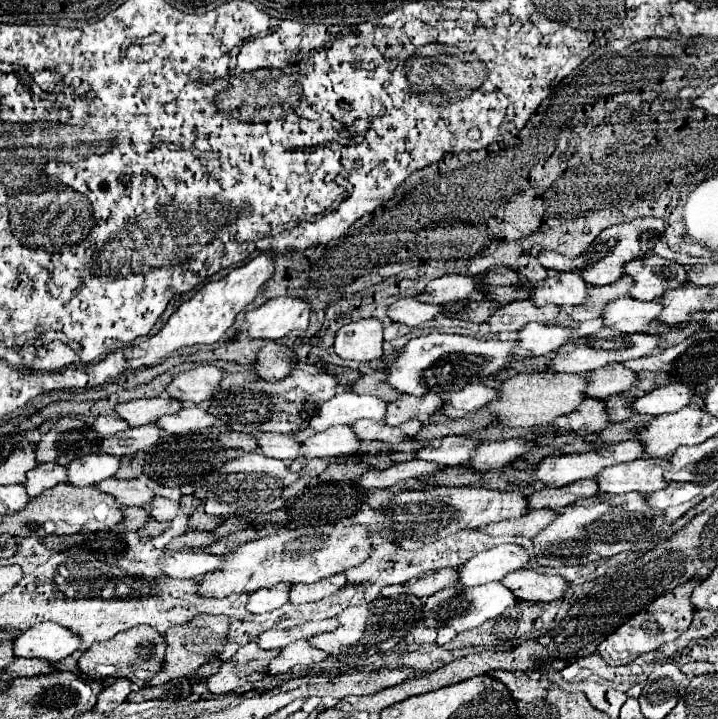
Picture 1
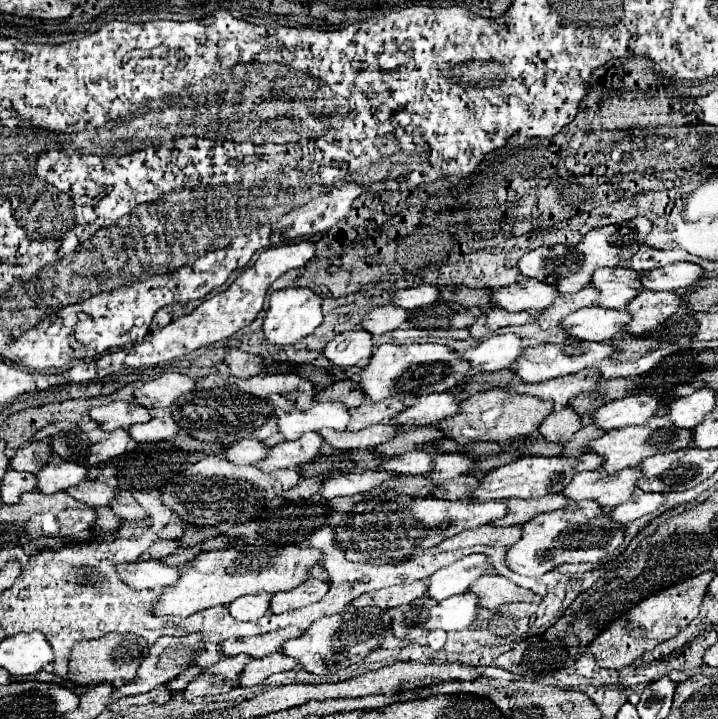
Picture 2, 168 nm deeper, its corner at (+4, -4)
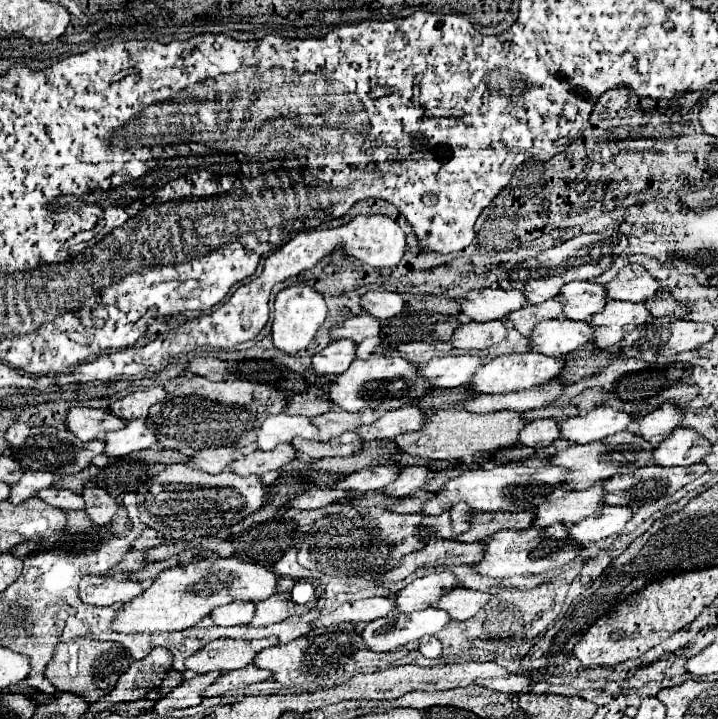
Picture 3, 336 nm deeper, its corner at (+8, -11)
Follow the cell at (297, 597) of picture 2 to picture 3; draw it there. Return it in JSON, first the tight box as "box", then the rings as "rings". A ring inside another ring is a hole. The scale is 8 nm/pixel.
{"box":[248,593,316,627],"rings":[[[276,593],[270,599],[264,599],[256,605],[256,613],[252,621],[248,623],[250,627],[266,627],[270,623],[284,621],[290,615],[300,615],[316,607],[316,601],[310,601],[306,605],[296,605],[294,601],[286,599],[286,593]]]}

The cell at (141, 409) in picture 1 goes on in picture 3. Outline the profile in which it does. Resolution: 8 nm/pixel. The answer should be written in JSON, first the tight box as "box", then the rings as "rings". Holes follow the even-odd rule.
{"box":[64,407,124,441],"rings":[[[72,407],[64,423],[68,431],[74,433],[80,441],[102,439],[104,433],[124,427],[124,423],[116,419],[116,415],[104,409],[86,409],[86,407]]]}

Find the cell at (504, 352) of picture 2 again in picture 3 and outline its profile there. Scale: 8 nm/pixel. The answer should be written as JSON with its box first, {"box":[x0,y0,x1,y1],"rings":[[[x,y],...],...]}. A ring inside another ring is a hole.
{"box":[418,355,482,389],"rings":[[[446,355],[418,365],[418,375],[424,377],[430,383],[430,387],[438,387],[438,389],[464,387],[464,383],[468,383],[472,371],[476,371],[480,363],[482,363],[480,357]]]}

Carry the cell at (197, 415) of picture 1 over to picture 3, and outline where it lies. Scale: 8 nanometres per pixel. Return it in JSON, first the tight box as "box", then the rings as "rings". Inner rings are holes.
{"box":[104,419,156,457],"rings":[[[130,419],[120,431],[112,431],[104,435],[104,455],[108,457],[124,457],[132,451],[148,449],[156,443],[152,429],[146,425],[144,419]]]}

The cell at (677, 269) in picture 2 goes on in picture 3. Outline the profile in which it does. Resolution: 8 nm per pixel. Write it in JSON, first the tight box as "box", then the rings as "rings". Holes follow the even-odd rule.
{"box":[604,265,660,303],"rings":[[[626,265],[620,273],[604,285],[608,299],[642,303],[658,291],[660,283],[648,275],[648,271],[640,265]]]}

